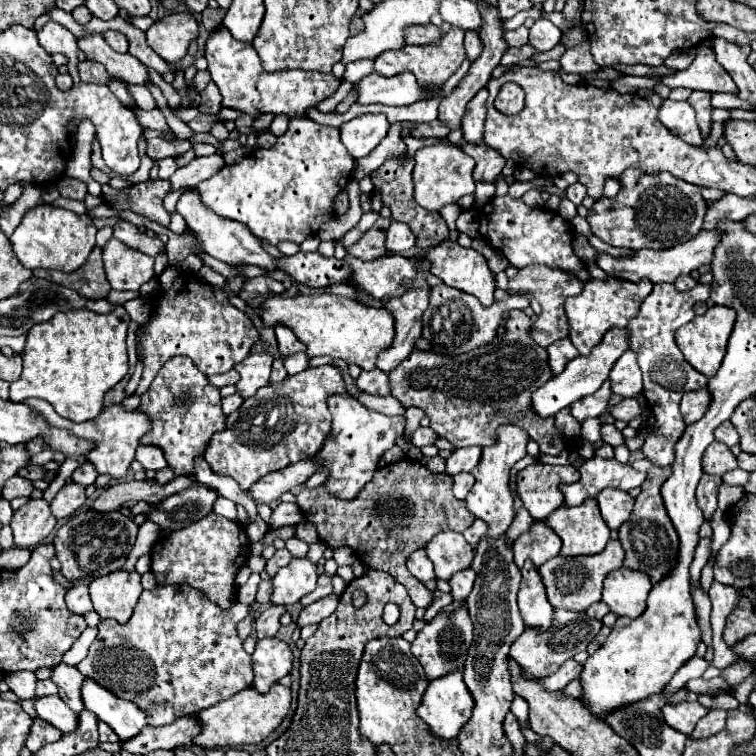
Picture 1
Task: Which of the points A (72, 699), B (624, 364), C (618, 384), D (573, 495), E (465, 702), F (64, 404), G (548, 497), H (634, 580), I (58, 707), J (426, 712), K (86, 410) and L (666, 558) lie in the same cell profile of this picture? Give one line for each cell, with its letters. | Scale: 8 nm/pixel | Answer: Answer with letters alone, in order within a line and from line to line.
A
B C
D
E J
F K
G
H
I
L

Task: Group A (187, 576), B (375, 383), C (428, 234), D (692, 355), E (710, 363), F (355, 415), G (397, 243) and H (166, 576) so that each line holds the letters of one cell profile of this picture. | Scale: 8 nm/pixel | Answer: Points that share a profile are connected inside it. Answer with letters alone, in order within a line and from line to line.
A H
B
C
D E
F
G

